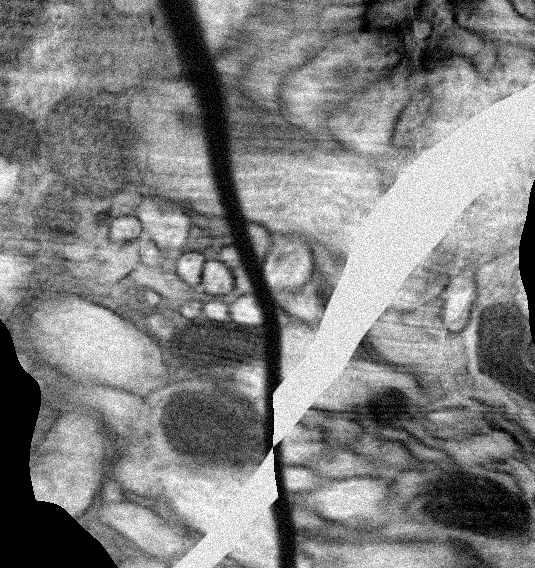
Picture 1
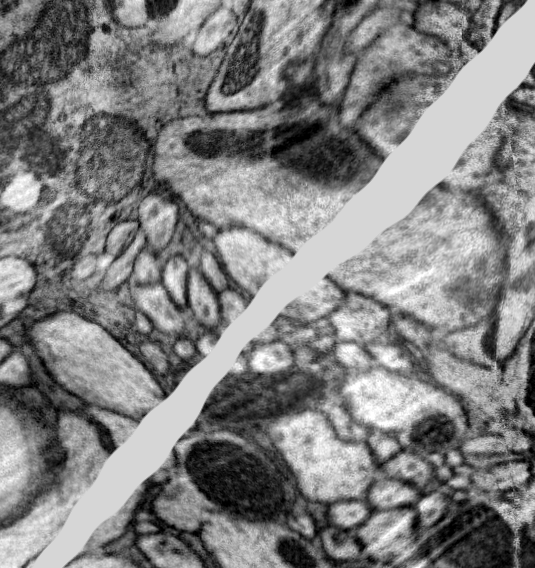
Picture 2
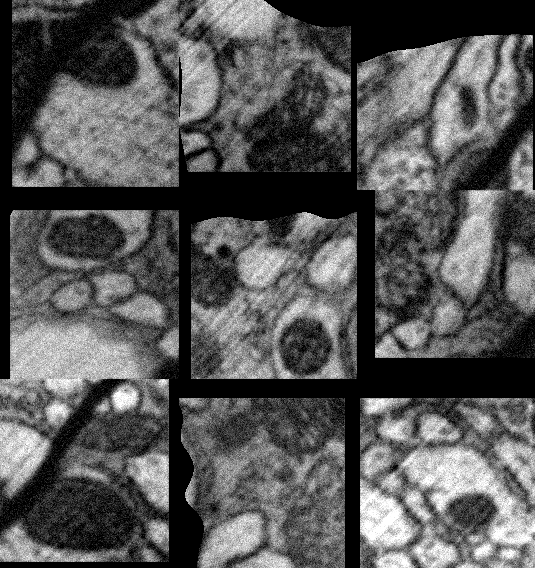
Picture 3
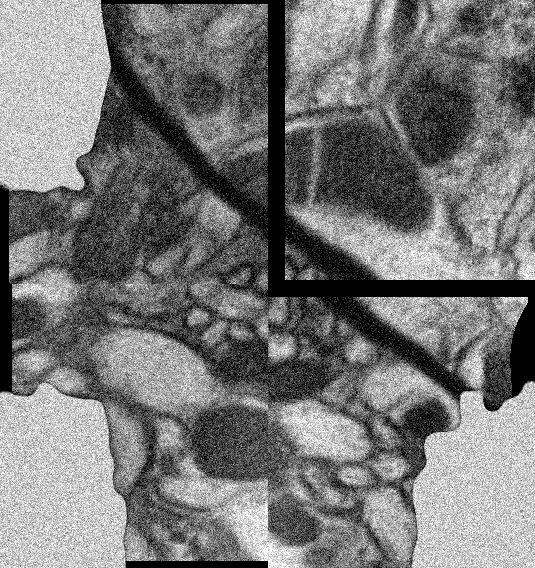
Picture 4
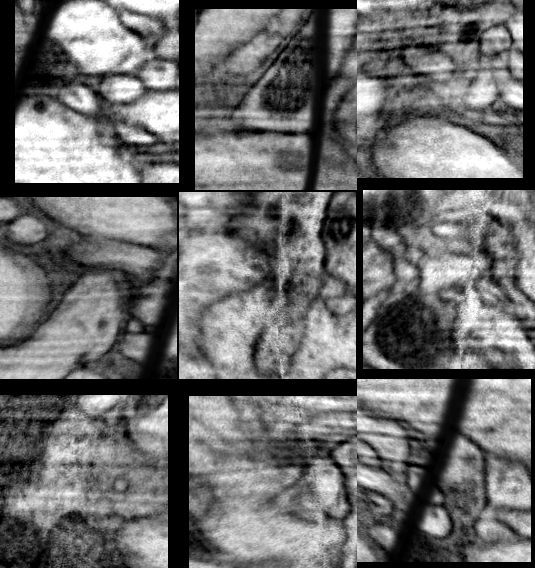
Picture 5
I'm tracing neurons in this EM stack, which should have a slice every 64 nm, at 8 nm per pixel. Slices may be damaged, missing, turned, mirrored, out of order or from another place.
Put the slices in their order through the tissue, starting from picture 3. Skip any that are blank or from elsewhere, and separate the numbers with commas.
3, 4, 2, 1, 5

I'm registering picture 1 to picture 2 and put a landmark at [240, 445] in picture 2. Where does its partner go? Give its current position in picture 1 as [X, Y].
[216, 394]

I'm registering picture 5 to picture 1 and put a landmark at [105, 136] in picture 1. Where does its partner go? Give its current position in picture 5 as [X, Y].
[111, 556]

